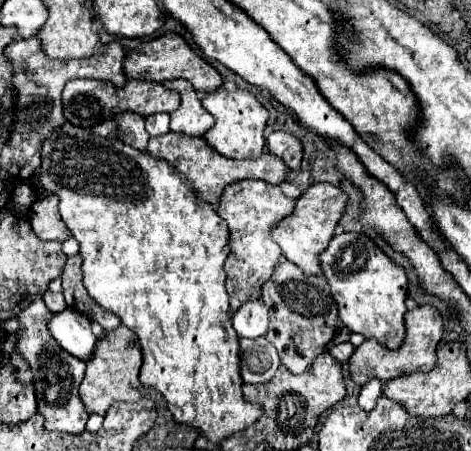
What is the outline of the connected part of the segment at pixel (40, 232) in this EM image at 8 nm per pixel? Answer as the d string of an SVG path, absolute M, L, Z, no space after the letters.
M46 196L32 204L30 208L30 224L38 238L42 240L66 240L70 238L70 230L64 226L58 214L58 198Z

